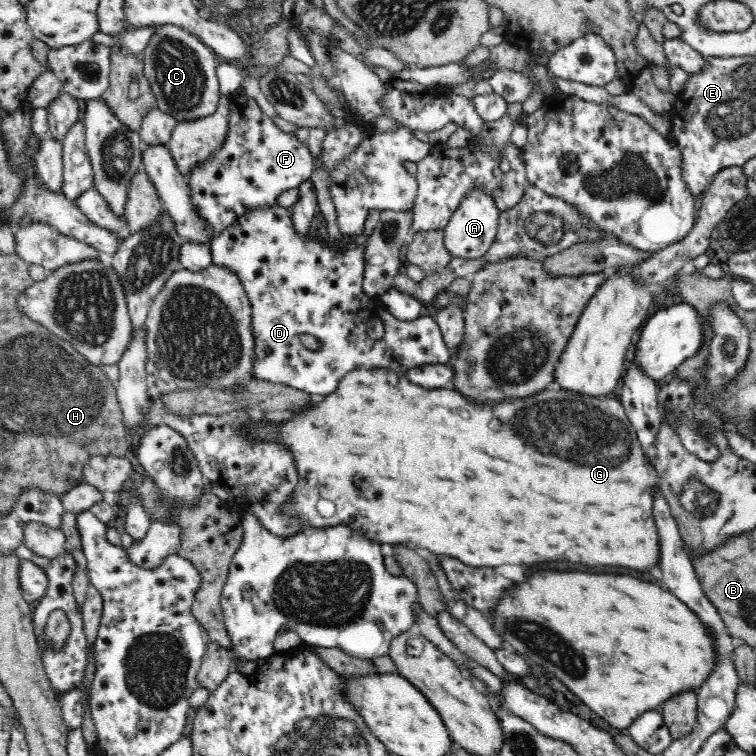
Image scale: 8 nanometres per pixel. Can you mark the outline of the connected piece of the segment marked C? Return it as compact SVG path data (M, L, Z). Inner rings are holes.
M163 24L152 36L144 52L144 76L150 83L156 97L155 108L176 119L176 122L198 120L214 114L223 92L216 76L219 59L210 47L202 43L196 35L174 24Z

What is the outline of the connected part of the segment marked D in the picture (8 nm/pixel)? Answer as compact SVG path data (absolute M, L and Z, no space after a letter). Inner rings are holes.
M277 205L253 208L251 212L246 212L243 216L240 216L235 223L230 224L229 228L226 228L222 233L215 235L210 245L211 265L224 267L224 269L228 269L228 271L236 274L250 299L252 316L254 317L254 336L256 341L253 372L255 372L255 376L257 376L258 379L268 380L276 384L286 384L292 388L323 398L326 395L332 394L336 388L338 388L344 375L350 372L352 368L358 368L358 366L365 366L366 368L389 368L390 370L403 374L408 368L418 368L418 366L431 364L447 364L450 358L451 351L445 343L442 331L440 331L440 327L438 327L436 320L433 318L433 314L420 316L414 321L398 322L390 311L380 305L378 299L369 297L364 292L363 274L365 271L365 256L362 244L345 239L345 247L339 249L333 247L332 244L320 244L316 238L312 240L312 238L295 235L291 220L291 210L289 208ZM308 334L316 337L316 340L318 340L318 348L312 350L302 344L300 336Z

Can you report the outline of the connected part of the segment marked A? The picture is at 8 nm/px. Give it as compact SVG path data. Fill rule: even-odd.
M472 190L458 206L448 225L443 230L444 247L452 260L472 261L482 259L492 247L499 224L499 212L488 194Z

